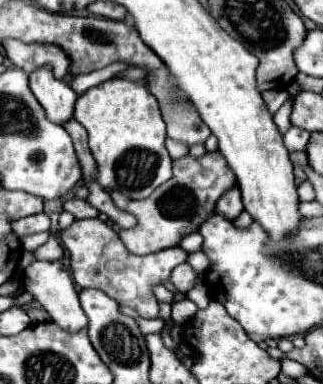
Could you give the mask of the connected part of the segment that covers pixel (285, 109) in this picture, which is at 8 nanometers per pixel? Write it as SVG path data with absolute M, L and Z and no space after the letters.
M291 97L287 103L283 103L283 107L273 115L273 119L275 119L275 123L277 123L277 127L279 127L279 131L281 131L281 133L285 133L285 131L291 127L291 123L289 123L291 105L293 105L293 97Z

